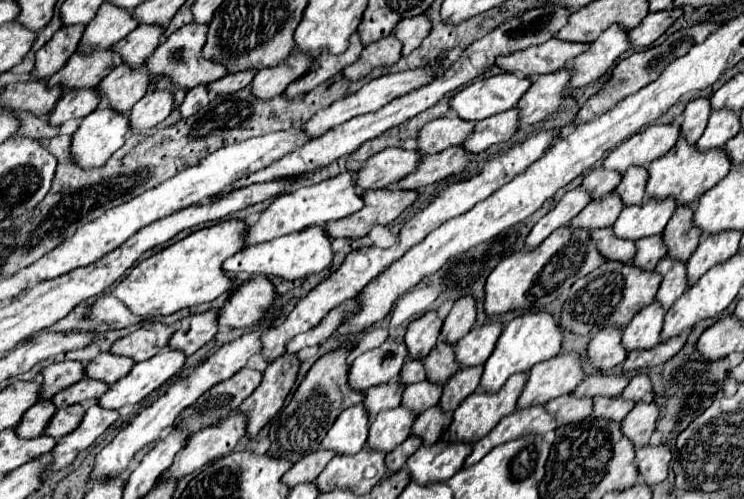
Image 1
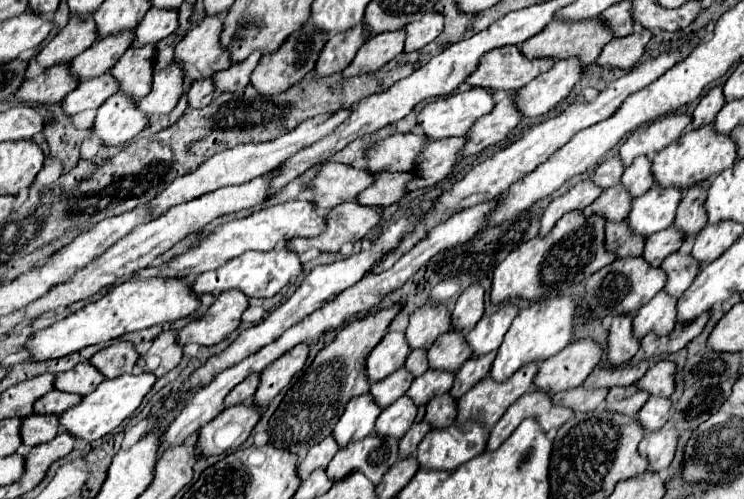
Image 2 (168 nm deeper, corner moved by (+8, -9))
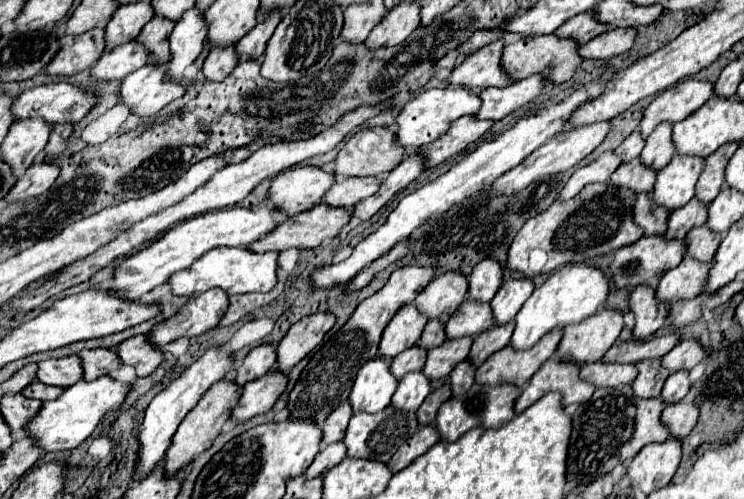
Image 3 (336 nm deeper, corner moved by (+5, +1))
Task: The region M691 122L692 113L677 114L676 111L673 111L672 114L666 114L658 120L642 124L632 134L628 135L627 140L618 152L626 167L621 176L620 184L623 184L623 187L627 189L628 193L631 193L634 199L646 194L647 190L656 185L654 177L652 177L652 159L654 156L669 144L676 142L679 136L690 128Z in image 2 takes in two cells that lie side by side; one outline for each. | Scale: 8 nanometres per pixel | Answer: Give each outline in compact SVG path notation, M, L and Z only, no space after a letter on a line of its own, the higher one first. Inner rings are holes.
M683 112L666 114L648 124L642 124L628 135L618 152L625 167L629 167L638 156L648 156L653 159L656 154L669 144L676 142L684 131L690 128L692 113Z
M645 155L635 158L623 171L620 184L623 184L634 199L646 194L647 190L656 185L652 177L652 159Z

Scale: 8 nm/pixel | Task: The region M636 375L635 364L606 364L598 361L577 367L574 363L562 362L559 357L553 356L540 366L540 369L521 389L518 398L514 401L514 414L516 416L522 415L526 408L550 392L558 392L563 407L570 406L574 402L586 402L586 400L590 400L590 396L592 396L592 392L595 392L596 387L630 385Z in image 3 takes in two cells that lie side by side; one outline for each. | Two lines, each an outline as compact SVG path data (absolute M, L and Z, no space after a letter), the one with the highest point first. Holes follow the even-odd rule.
M553 356L540 366L540 369L521 389L518 398L514 401L514 414L522 415L526 408L550 392L558 392L564 407L574 402L590 400L595 390L596 387L593 384L581 380L577 365L562 362L559 357Z
M602 361L579 367L579 377L595 387L630 385L637 375L635 364L606 364Z

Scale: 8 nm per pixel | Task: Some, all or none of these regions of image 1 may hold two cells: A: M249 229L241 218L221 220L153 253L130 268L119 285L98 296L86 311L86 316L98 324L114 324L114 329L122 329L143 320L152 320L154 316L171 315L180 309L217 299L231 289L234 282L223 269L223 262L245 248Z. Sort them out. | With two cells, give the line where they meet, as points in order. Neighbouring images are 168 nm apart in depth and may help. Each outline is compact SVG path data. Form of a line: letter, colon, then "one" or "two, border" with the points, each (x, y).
A: one

